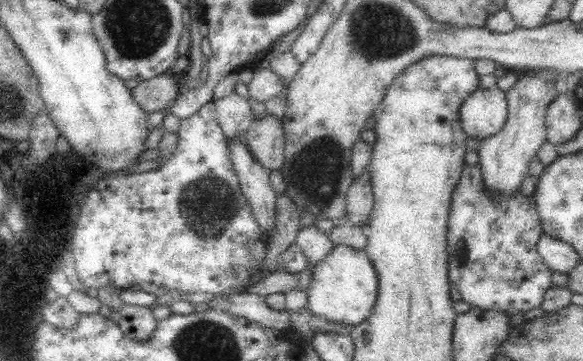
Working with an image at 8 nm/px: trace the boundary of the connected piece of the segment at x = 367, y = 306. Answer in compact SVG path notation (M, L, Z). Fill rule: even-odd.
M335 245L330 253L312 269L306 292L310 312L336 323L355 326L372 313L378 297L378 274L365 250L348 245Z

